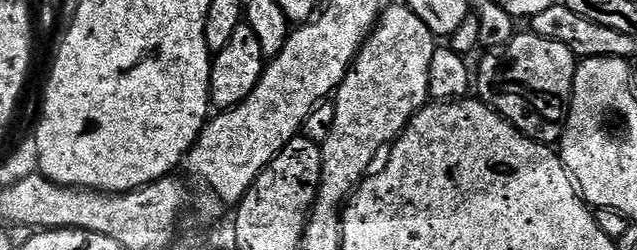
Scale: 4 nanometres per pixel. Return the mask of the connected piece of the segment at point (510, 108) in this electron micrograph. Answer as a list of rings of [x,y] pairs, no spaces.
[[[527,30],[517,34],[503,49],[487,54],[477,68],[477,90],[484,104],[491,105],[518,132],[555,146],[563,139],[567,110],[571,107],[577,57],[561,42],[541,38]]]

